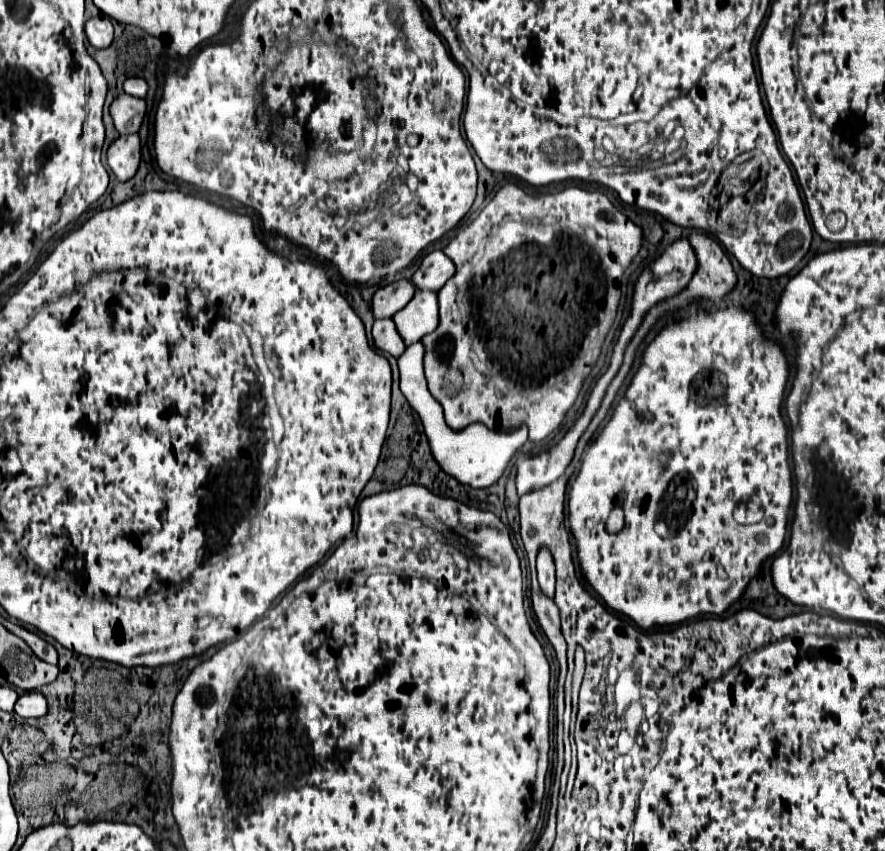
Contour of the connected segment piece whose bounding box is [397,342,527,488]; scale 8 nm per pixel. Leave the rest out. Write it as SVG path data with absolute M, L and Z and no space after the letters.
M421 342L411 344L405 350L405 354L399 356L397 364L399 364L401 392L405 400L409 402L409 406L421 418L421 424L425 428L425 436L429 440L429 448L431 448L435 462L449 476L453 476L455 480L471 488L489 488L491 484L495 484L503 476L515 452L521 450L523 444L527 442L527 428L521 426L519 430L515 430L515 434L499 434L499 430L487 430L487 426L483 424L471 424L463 428L461 432L455 432L449 426L445 426L443 408L439 406L439 402L435 402L435 398L431 398L431 392L427 390L427 380L423 374L423 344Z

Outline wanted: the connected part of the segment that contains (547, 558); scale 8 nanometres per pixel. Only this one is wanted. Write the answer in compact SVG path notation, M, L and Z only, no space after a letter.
M539 550L537 556L537 580L539 588L547 598L555 596L555 564L547 550Z

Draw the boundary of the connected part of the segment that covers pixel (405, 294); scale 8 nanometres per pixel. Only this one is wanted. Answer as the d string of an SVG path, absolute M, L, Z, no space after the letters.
M405 278L379 288L373 294L373 316L391 318L395 312L399 312L401 308L405 308L409 304L413 294L415 294L415 288Z

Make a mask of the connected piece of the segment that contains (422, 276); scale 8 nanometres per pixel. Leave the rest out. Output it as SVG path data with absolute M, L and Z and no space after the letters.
M435 250L423 258L411 282L417 290L437 292L453 274L455 274L455 264L441 250Z

